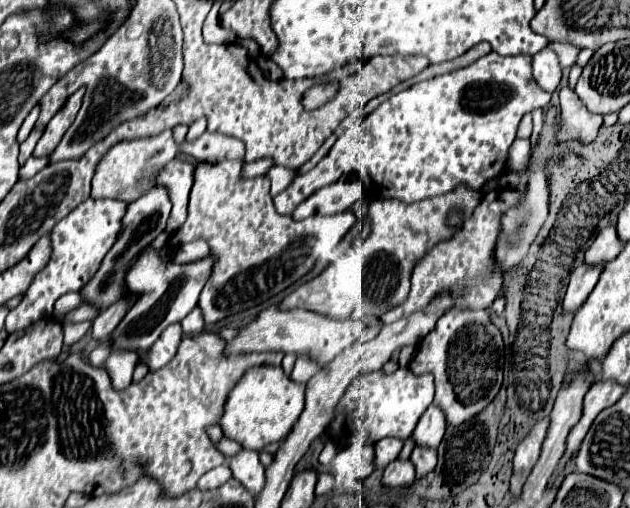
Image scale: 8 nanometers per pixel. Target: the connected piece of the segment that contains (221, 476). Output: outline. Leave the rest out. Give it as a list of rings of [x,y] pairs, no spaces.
[[[211,469],[211,471],[207,471],[201,479],[199,479],[199,483],[197,483],[197,489],[201,489],[201,491],[207,491],[207,489],[215,489],[215,487],[221,487],[227,479],[231,479],[231,471],[215,471],[215,469]]]

